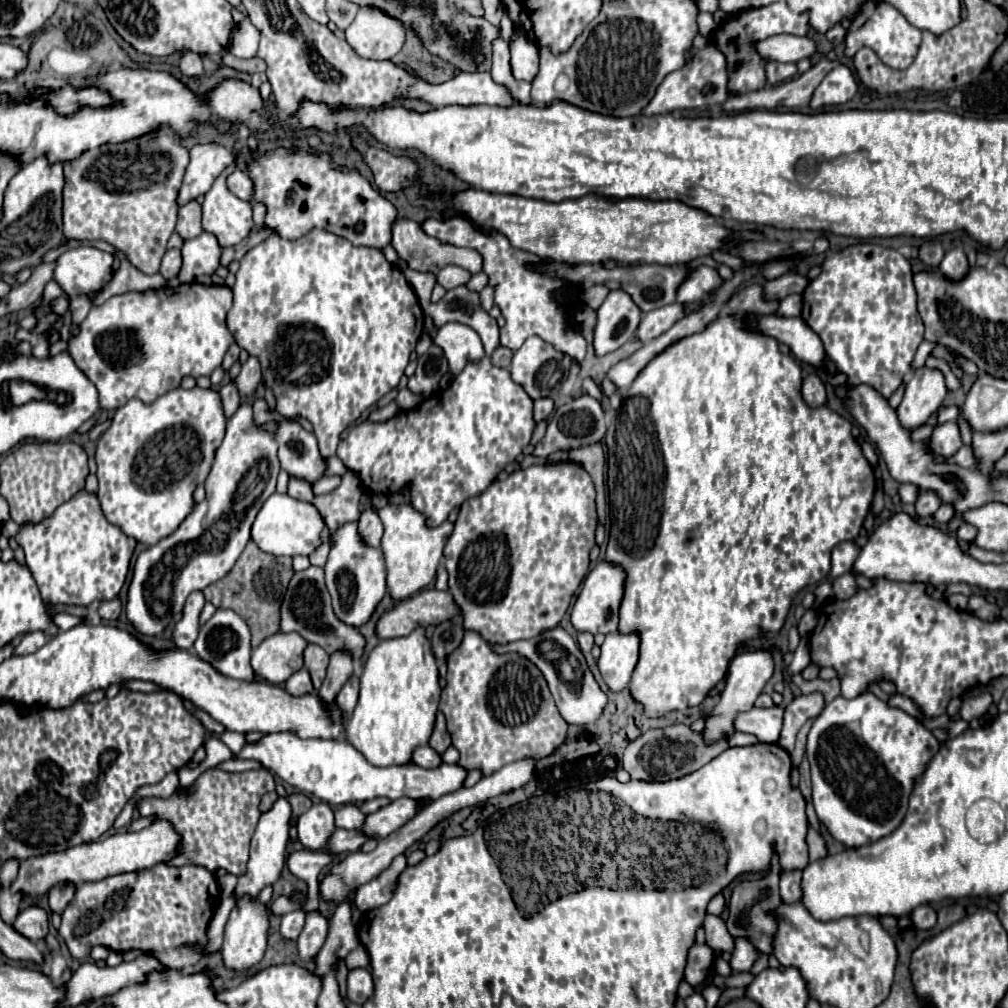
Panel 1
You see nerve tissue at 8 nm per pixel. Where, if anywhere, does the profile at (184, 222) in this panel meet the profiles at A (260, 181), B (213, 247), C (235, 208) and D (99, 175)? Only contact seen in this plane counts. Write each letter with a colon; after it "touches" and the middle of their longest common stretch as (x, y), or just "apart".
A: apart
B: touches (194, 237)
C: touches (201, 218)
D: touches (176, 219)

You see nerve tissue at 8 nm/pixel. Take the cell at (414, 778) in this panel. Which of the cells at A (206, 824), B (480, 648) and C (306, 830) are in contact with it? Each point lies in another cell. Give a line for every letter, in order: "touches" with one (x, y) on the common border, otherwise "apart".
A: touches (269, 770)
B: touches (462, 767)
C: touches (324, 802)

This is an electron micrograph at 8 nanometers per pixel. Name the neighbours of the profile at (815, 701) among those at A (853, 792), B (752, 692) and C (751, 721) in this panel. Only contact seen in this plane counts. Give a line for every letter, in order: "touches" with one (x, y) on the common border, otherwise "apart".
A: touches (821, 711)
B: apart
C: touches (781, 725)

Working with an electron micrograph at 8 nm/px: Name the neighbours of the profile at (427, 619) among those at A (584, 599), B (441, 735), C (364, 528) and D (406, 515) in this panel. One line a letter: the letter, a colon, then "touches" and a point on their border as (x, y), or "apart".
A: apart
B: apart
C: apart
D: touches (413, 594)

